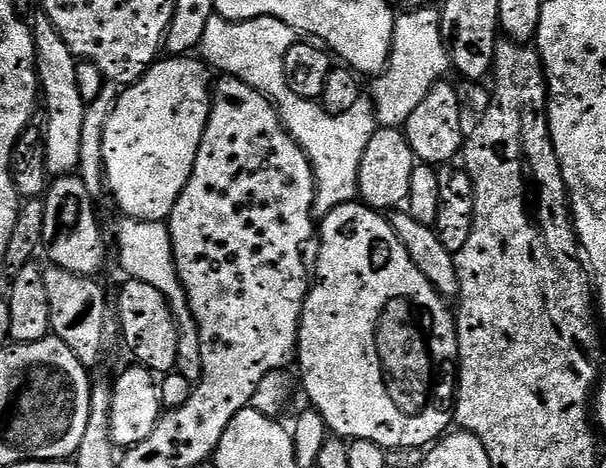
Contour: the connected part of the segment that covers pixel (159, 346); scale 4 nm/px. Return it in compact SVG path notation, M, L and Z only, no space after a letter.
M130 279L124 280L119 289L119 299L114 300L113 309L119 312L119 329L123 332L123 341L138 364L144 365L156 375L172 372L177 363L177 343L179 342L179 324L165 295L149 283Z

